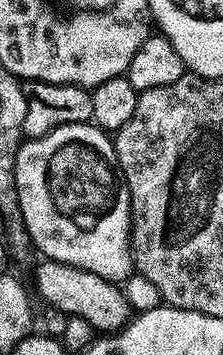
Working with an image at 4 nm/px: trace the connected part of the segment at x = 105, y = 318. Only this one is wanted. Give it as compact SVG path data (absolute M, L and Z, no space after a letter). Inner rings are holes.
M43 259L41 263L34 278L38 292L52 307L59 308L63 317L84 318L98 334L113 334L126 327L132 316L131 304L126 300L125 291L115 281L55 260Z

